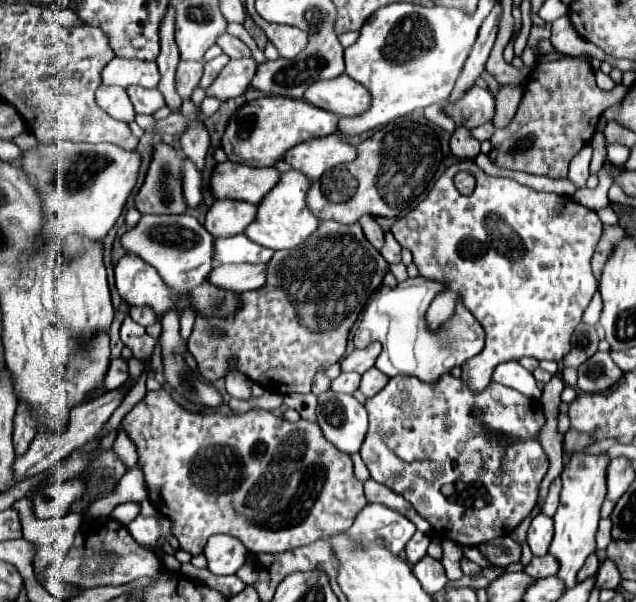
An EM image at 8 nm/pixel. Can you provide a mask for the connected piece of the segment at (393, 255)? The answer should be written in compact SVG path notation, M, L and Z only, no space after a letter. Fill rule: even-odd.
M391 232L385 234L385 246L383 246L381 254L383 254L383 258L385 258L389 264L399 264L399 262L401 262L401 246L399 246L399 242L393 238Z

